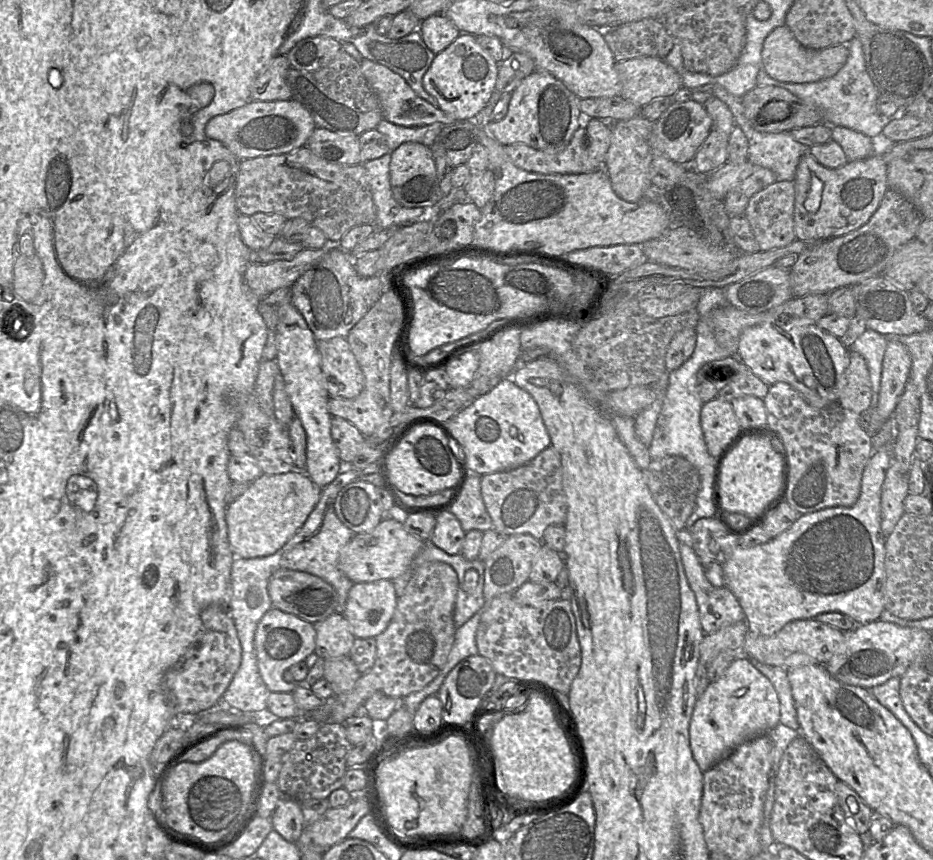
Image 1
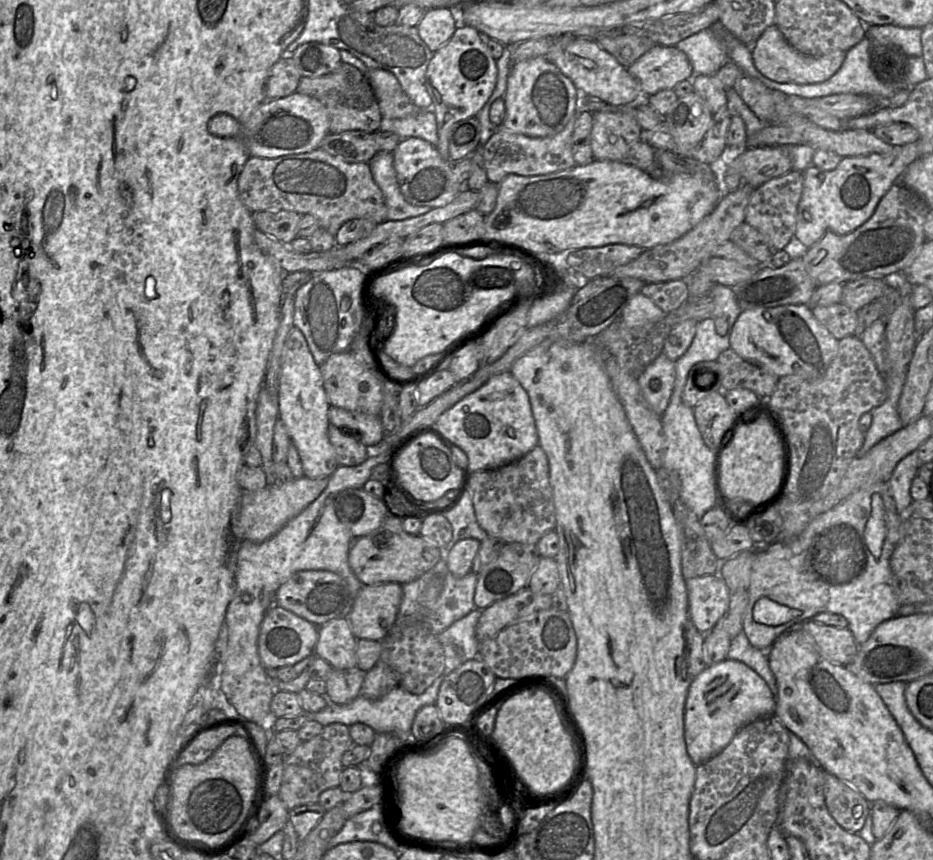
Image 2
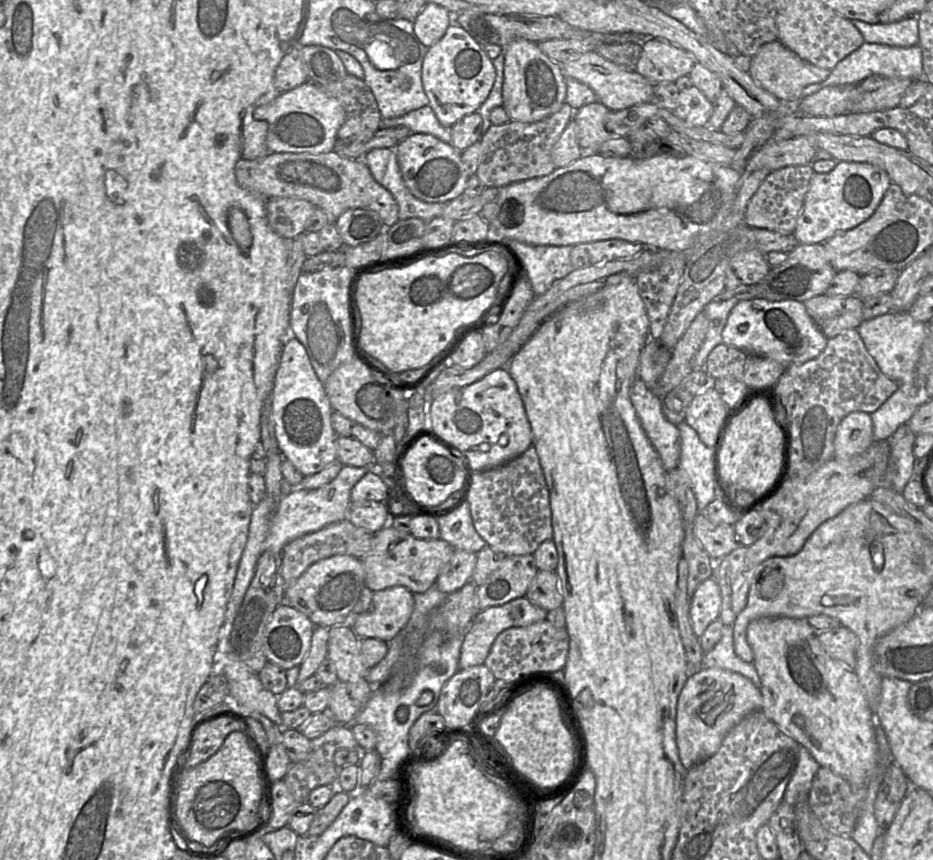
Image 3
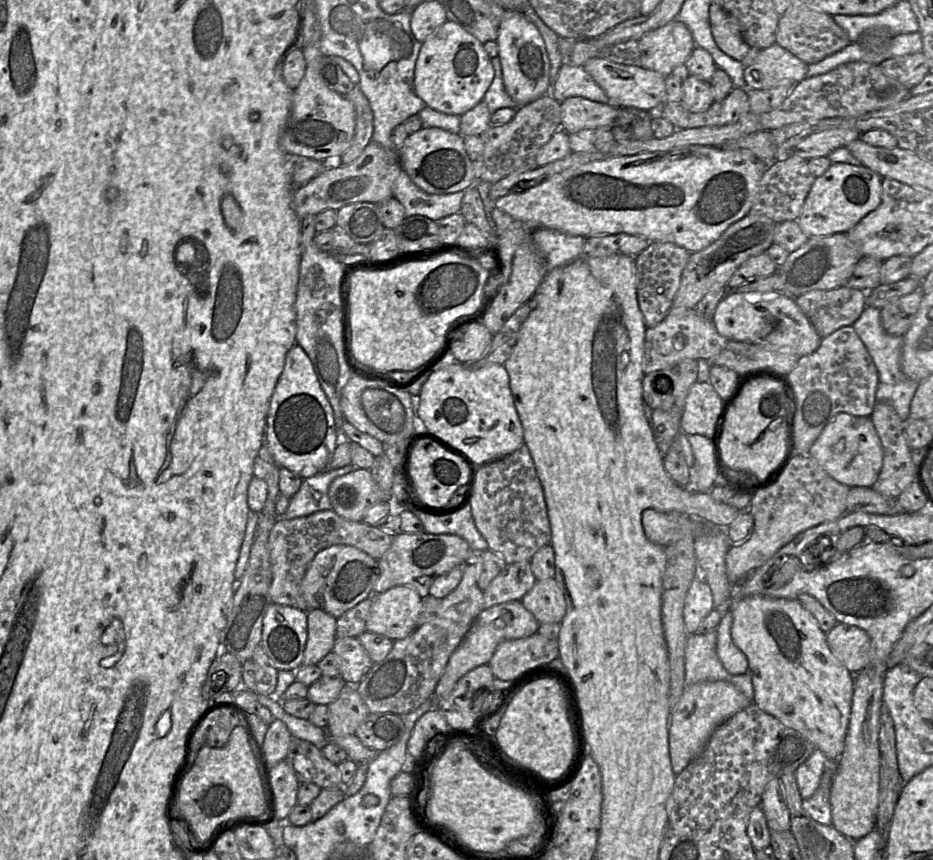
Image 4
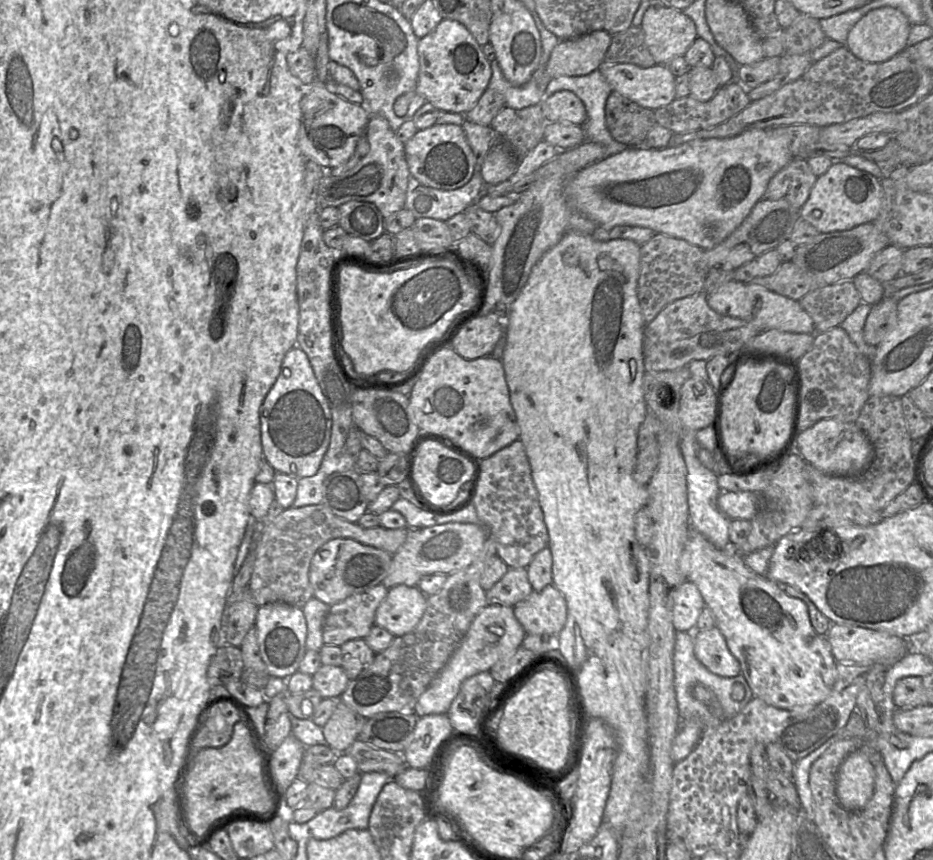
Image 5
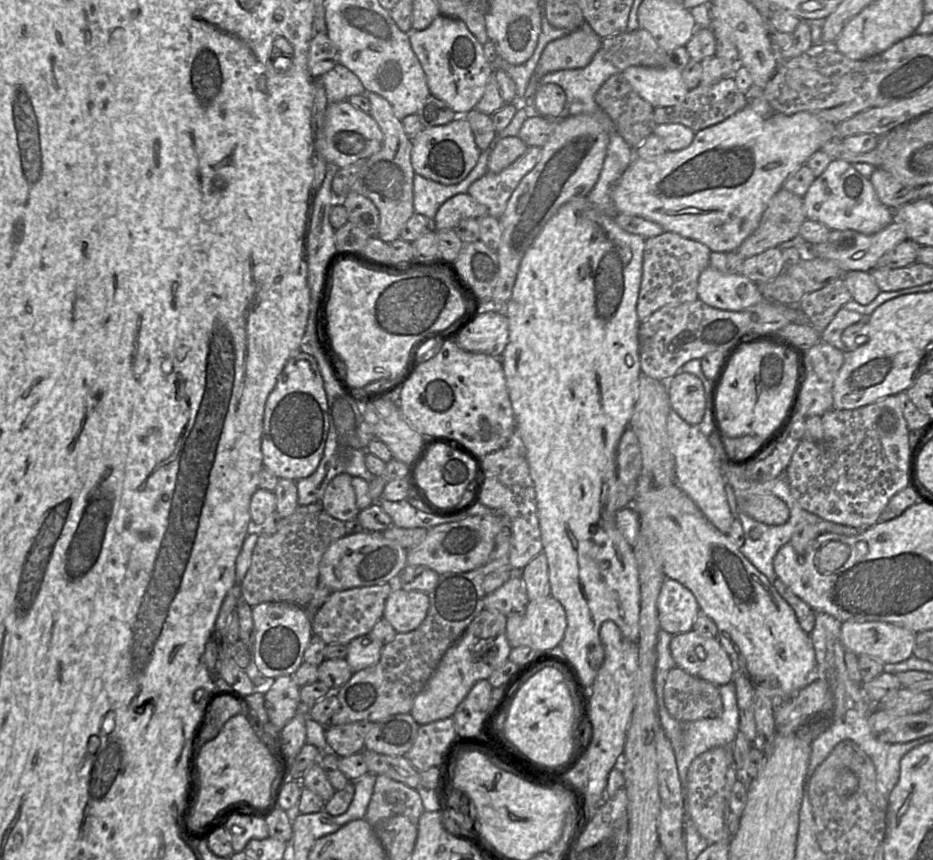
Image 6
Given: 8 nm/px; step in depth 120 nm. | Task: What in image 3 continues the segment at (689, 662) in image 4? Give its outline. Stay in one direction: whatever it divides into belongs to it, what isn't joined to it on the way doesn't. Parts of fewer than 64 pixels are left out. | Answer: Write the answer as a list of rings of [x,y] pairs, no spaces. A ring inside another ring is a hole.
[[[723,624],[721,639],[711,651],[704,654],[702,668],[720,668],[741,674],[751,680],[757,688],[761,688],[754,664],[743,661],[735,654],[733,626]]]

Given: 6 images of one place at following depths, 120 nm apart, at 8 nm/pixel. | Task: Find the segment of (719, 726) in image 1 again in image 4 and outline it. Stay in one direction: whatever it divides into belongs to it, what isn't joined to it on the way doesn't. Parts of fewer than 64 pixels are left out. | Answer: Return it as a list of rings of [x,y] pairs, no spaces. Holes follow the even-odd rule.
[[[704,681],[686,685],[669,719],[669,755],[673,772],[676,775],[681,773],[704,751],[712,733],[750,703],[752,702],[736,686],[726,681]]]

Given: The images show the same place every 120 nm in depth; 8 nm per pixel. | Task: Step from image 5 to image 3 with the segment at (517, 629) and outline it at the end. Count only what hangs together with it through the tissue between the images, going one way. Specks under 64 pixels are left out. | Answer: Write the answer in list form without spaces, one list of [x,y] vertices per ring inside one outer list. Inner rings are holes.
[[[525,596],[511,600],[500,606],[489,607],[478,611],[471,621],[460,649],[458,669],[484,664],[493,642],[504,630],[512,627],[525,627],[545,620],[547,611],[533,605]]]

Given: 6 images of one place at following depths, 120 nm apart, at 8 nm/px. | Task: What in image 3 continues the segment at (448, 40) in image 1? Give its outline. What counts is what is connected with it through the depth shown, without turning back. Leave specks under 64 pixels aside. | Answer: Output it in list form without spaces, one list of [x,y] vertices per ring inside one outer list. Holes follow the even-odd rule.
[[[428,2],[413,21],[416,36],[427,48],[438,42],[454,22],[454,16],[444,7]]]

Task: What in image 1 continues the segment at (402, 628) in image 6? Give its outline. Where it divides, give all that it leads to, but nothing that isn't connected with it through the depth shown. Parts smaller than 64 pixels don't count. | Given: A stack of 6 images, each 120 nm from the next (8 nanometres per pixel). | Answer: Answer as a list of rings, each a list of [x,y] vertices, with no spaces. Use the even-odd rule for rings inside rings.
[[[391,580],[353,583],[342,615],[356,638],[375,638],[389,624],[397,598]]]

